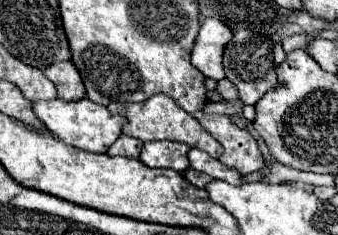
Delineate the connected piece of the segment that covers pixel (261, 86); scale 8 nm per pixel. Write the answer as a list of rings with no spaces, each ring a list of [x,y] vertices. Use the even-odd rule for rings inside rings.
[[[237,31],[233,39],[227,43],[223,53],[223,67],[225,77],[235,85],[239,91],[239,99],[245,105],[255,105],[269,89],[277,87],[277,67],[285,61],[285,51],[281,43],[271,41],[271,37],[261,37],[249,31]]]

